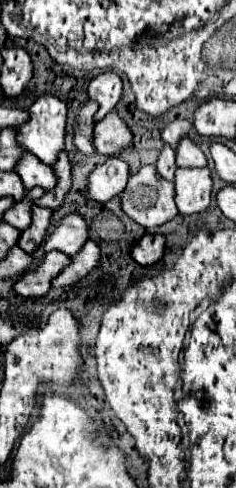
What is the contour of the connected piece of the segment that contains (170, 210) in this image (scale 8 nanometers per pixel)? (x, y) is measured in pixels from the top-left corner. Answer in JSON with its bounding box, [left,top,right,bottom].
[120,165,178,229]

